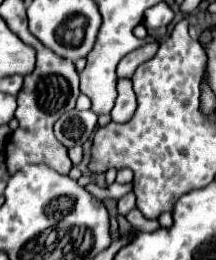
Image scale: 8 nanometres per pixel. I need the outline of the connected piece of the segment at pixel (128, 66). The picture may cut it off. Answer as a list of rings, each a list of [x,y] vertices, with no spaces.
[[[151,41],[151,43],[145,43],[143,47],[131,51],[129,55],[125,55],[125,57],[121,59],[119,67],[117,67],[117,75],[119,75],[119,77],[133,77],[135,69],[137,69],[143,61],[151,59],[151,57],[155,55],[157,47],[159,47],[159,43],[157,43],[157,41]]]

